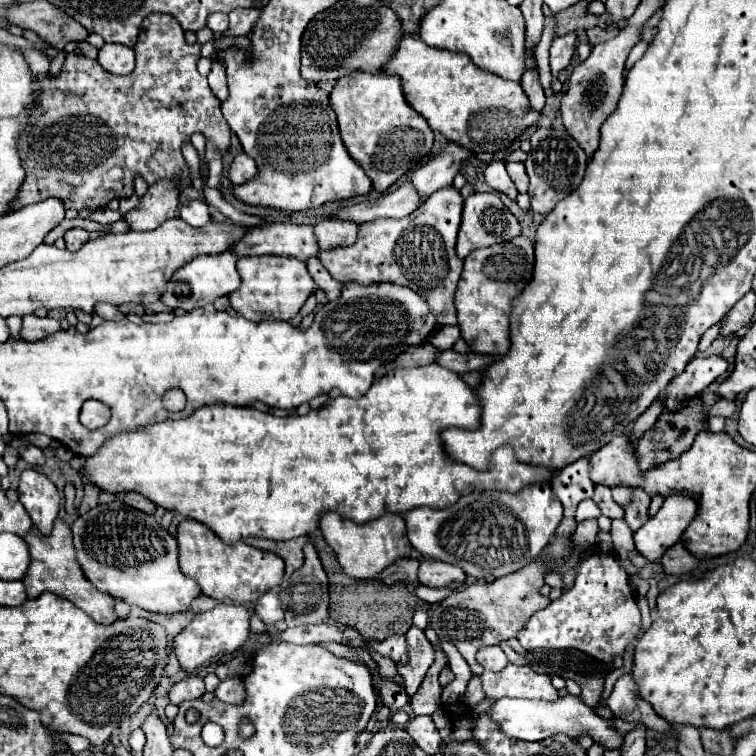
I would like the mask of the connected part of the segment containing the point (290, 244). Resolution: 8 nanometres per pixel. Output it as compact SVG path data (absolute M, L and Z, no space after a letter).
M265 223L253 227L241 243L233 247L239 255L279 255L307 261L319 255L313 227L295 223Z

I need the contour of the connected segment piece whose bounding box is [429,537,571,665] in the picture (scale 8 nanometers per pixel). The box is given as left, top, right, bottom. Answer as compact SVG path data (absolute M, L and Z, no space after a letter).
M553 537L547 543L545 551L541 551L541 555L533 563L529 563L529 567L523 567L513 575L499 577L493 583L471 583L467 589L457 591L451 597L437 603L429 617L431 627L435 629L439 639L455 645L457 651L465 657L465 661L473 665L473 657L481 647L499 645L515 637L535 611L551 603L547 597L539 593L539 589L543 587L545 575L551 573L561 559L569 557L569 553L571 553L571 539Z

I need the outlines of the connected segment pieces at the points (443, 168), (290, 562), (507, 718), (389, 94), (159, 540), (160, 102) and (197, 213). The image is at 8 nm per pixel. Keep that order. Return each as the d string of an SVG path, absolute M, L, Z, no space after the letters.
M449 143L437 157L433 157L429 163L421 165L413 173L413 187L417 193L425 199L433 191L439 191L441 187L449 187L453 183L453 177L457 175L461 161L469 157L471 151L465 151L463 147Z
M297 537L297 539L289 539L289 541L245 539L245 543L253 545L257 549L265 549L265 551L277 553L287 565L287 577L291 577L291 573L303 565L303 545L307 543L307 537Z
M567 695L559 701L533 701L533 699L509 699L501 697L489 707L489 717L499 725L503 735L511 735L513 739L523 741L541 741L557 733L567 733L571 737L579 737L581 733L589 733L595 743L605 745L607 749L615 749L623 745L623 735L619 735L611 723L603 717L599 717L591 707L587 707L579 697Z
M355 71L337 79L331 91L331 107L337 113L341 139L349 155L359 161L377 193L385 193L399 177L429 155L435 133L429 123L407 103L397 75Z
M111 501L79 515L71 531L85 577L111 597L119 597L149 613L171 615L189 611L191 603L201 595L199 585L179 569L177 539L153 515L145 515L121 501Z
M151 13L141 25L135 55L135 69L121 77L105 71L95 59L67 53L63 69L57 77L45 77L35 83L35 107L31 111L31 123L19 141L19 153L27 177L17 199L13 201L13 209L21 209L23 205L31 205L47 197L63 199L67 209L101 209L111 199L131 197L135 177L143 177L147 185L171 179L177 181L181 189L187 189L191 187L191 173L183 159L181 147L191 139L193 133L201 133L217 147L221 155L229 151L231 129L223 119L219 103L215 103L207 77L197 71L201 43L185 43L183 29L173 17Z
M189 199L181 205L179 215L183 221L187 221L191 227L203 227L211 217L209 217L209 207L205 201L199 199Z

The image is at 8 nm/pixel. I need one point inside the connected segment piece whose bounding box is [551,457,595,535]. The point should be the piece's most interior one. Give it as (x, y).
(572, 484)

